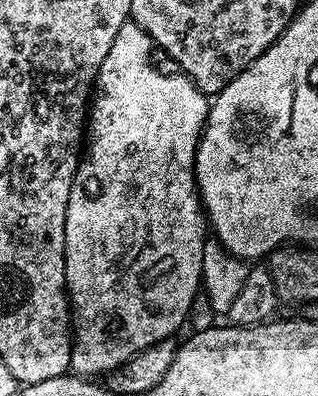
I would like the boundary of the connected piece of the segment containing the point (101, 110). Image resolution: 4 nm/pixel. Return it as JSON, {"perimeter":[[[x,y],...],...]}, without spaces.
{"perimeter":[[[131,20],[122,24],[122,28],[118,28],[118,36],[114,36],[114,44],[110,44],[110,52],[106,52],[106,60],[102,60],[102,68],[96,77],[96,85],[94,87],[94,97],[90,102],[90,125],[86,130],[86,149],[83,151],[80,164],[76,168],[76,175],[72,181],[70,188],[70,204],[66,208],[66,240],[64,241],[64,284],[68,291],[70,299],[70,325],[74,331],[74,345],[72,348],[72,364],[71,373],[81,375],[89,380],[95,379],[96,374],[101,376],[107,375],[109,372],[121,367],[129,358],[134,357],[138,352],[142,352],[146,348],[150,348],[156,342],[160,342],[164,338],[171,338],[177,332],[176,329],[183,324],[188,318],[188,309],[192,306],[192,301],[196,298],[196,290],[201,289],[201,273],[203,266],[203,246],[206,241],[206,215],[203,206],[200,204],[200,191],[196,189],[196,149],[200,143],[200,134],[204,131],[204,124],[208,120],[208,108],[210,105],[209,95],[203,94],[192,79],[183,72],[175,72],[176,74],[163,74],[160,70],[152,67],[152,50],[154,51],[154,43],[145,30],[138,23]]]}

